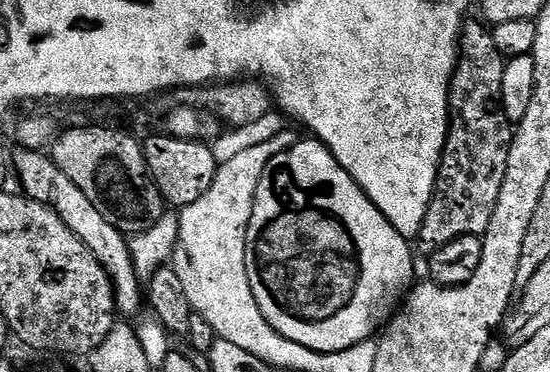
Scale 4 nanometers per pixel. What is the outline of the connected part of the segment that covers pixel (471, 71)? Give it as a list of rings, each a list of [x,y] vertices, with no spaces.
[[[480,19],[471,20],[461,26],[457,66],[453,69],[453,81],[449,83],[449,133],[441,152],[441,165],[437,167],[437,185],[433,188],[429,209],[421,223],[419,240],[429,250],[455,242],[455,238],[484,236],[508,177],[508,152],[515,128],[503,106],[503,72],[507,60],[496,48],[492,31]]]

